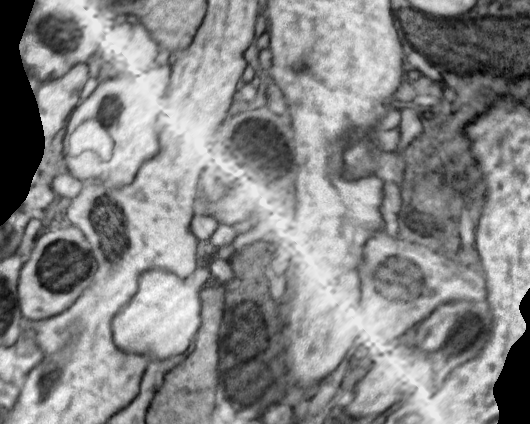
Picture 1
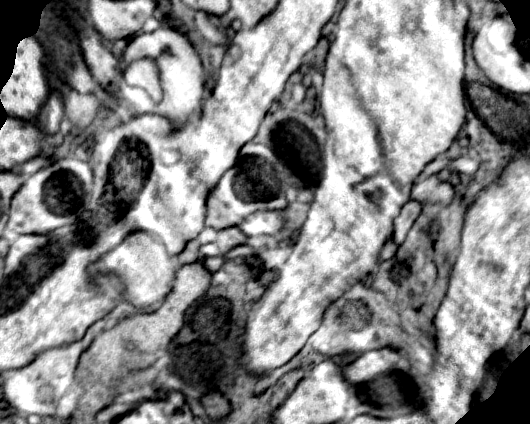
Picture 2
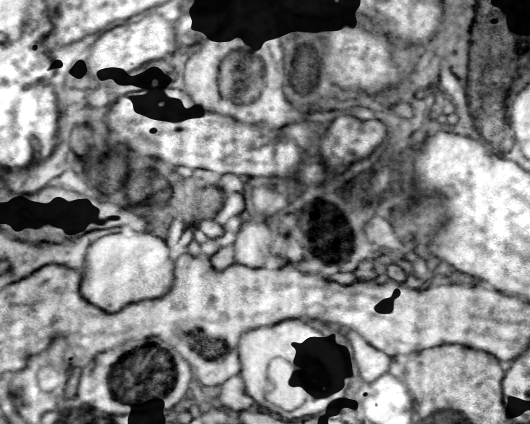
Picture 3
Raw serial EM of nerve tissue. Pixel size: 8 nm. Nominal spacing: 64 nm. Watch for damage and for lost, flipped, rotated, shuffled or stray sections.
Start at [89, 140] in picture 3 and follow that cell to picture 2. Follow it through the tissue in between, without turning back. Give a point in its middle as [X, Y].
[218, 406]

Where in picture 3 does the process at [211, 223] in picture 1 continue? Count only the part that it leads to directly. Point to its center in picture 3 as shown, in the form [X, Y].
[224, 258]

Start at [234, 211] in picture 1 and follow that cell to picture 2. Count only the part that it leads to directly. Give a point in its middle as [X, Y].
[267, 222]

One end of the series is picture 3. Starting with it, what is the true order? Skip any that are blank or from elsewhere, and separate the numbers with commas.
3, 1, 2

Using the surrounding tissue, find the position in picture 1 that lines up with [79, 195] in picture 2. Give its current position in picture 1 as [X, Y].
[76, 259]

